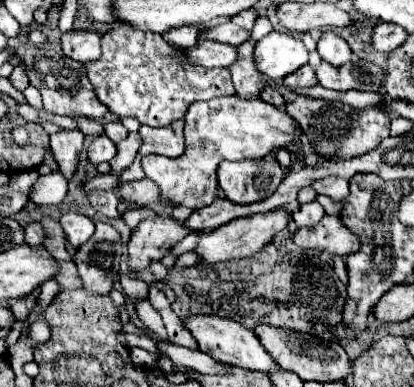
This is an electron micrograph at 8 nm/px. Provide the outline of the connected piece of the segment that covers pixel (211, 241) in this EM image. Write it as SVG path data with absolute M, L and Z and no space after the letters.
M285 207L267 211L267 213L249 215L249 217L239 217L239 219L233 219L221 227L217 227L211 233L203 233L195 251L201 255L201 263L207 263L207 265L213 265L219 261L229 261L229 259L243 259L243 257L249 257L249 255L255 255L257 251L261 251L289 223L291 223L291 213Z

